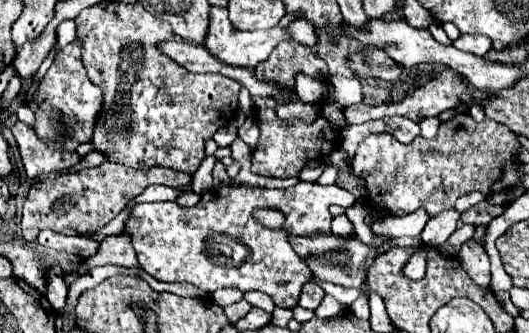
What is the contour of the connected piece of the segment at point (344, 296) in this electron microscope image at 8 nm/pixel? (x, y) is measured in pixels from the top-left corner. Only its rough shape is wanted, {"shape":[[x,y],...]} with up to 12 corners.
{"shape":[[321,283],[325,293],[333,295],[341,305],[349,307],[361,289],[345,289],[331,283]]}

